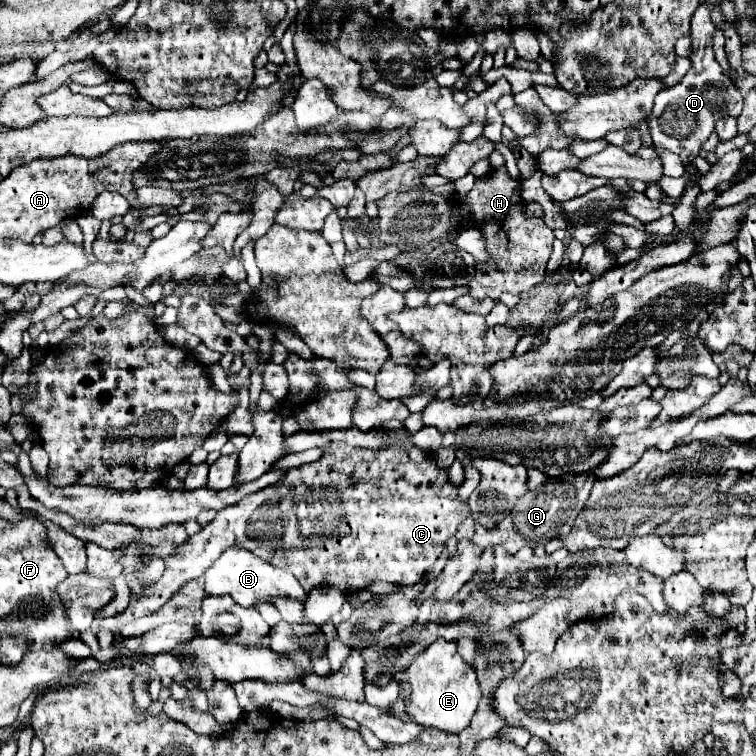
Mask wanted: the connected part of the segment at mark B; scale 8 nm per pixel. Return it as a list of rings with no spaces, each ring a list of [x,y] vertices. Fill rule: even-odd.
[[[232,546],[224,550],[220,554],[220,566],[210,566],[202,578],[204,578],[206,594],[210,596],[230,594],[244,608],[256,608],[258,604],[272,602],[272,598],[276,596],[284,596],[284,598],[300,600],[300,602],[306,602],[306,596],[308,596],[298,584],[298,580],[294,578],[294,574],[268,564],[266,560],[258,558],[254,552],[240,546]]]

